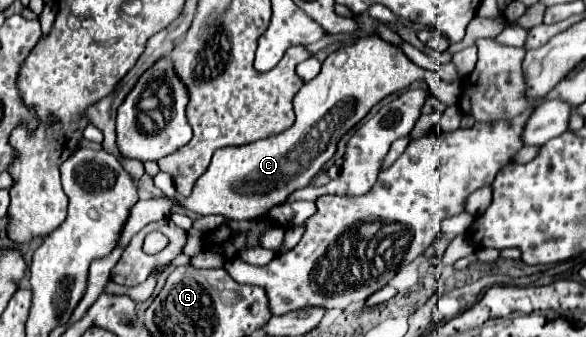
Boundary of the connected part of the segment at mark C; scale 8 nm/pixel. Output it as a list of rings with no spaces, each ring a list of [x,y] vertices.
[[[380,36],[358,38],[354,44],[336,50],[324,60],[320,74],[306,82],[294,96],[296,120],[290,130],[254,144],[220,148],[214,152],[208,170],[200,176],[192,194],[186,198],[178,200],[160,196],[138,200],[120,234],[120,246],[124,248],[130,244],[132,236],[146,224],[170,216],[172,206],[182,206],[198,216],[218,214],[226,220],[238,220],[244,216],[252,220],[264,216],[272,206],[284,204],[292,192],[310,184],[312,176],[316,176],[316,172],[334,156],[338,140],[356,126],[374,104],[392,92],[408,88],[416,80],[428,82],[430,94],[446,106],[454,106],[462,94],[460,82],[446,82],[436,72],[418,68],[396,46],[380,40]]]

